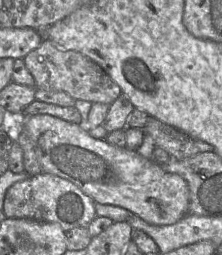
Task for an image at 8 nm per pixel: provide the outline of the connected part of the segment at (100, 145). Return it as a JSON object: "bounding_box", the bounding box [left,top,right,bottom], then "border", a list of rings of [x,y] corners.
{"bounding_box":[19,114,189,225],"border":[[[39,114],[19,119],[20,128],[30,137],[43,173],[50,173],[75,184],[95,203],[119,206],[154,225],[170,225],[188,214],[189,187],[178,174],[167,172],[152,159],[141,156],[137,151],[109,144],[105,139],[93,138],[78,124],[48,114]]]}

